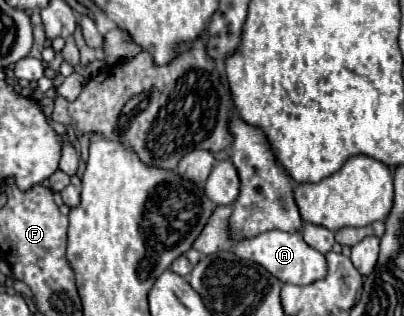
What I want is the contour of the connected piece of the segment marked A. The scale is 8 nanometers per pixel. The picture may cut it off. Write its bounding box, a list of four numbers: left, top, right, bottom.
[234,229,326,285]

